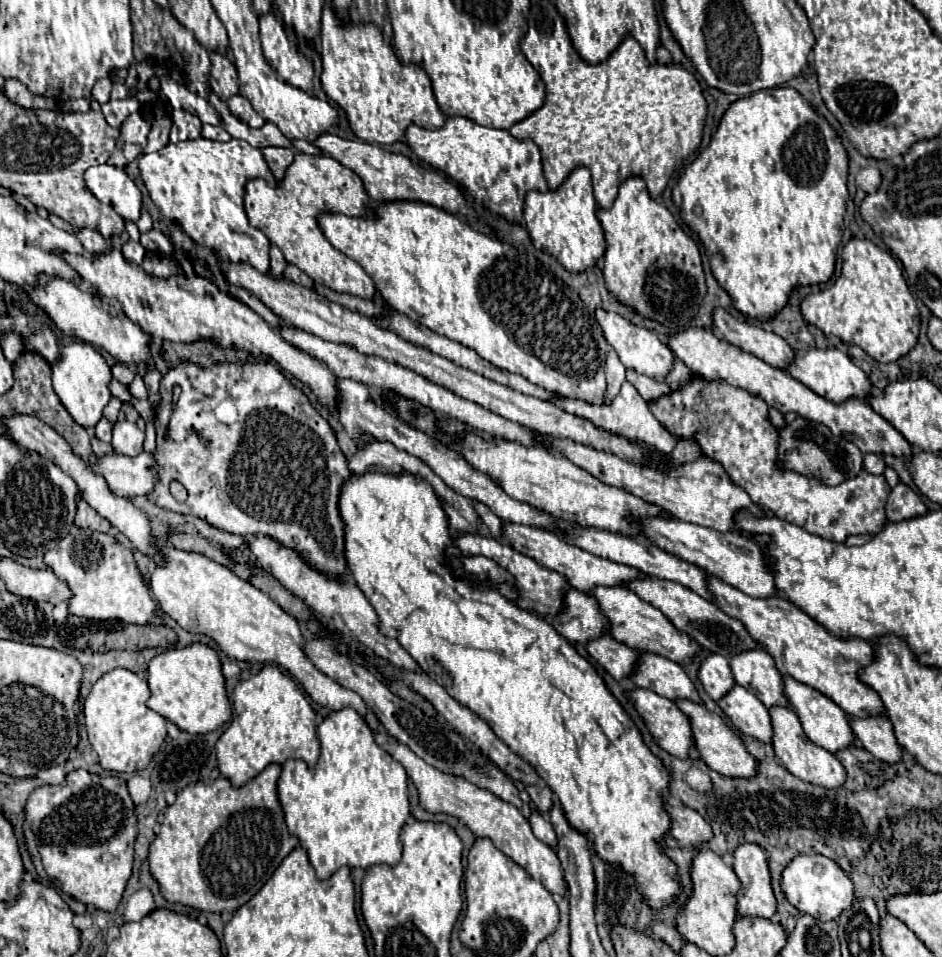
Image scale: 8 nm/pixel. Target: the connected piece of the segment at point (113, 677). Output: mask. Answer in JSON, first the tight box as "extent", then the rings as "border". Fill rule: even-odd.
{"extent":[84,668,166,774],"border":[[[124,668],[104,674],[84,702],[88,740],[98,754],[100,766],[114,774],[132,774],[146,768],[166,738],[166,720],[146,706],[150,690],[144,678]]]}

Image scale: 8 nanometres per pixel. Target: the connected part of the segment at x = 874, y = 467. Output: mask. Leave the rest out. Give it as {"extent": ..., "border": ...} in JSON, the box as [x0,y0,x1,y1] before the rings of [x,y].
{"extent":[864,454,886,474],"border":[[[864,454],[864,470],[870,474],[882,474],[886,468],[882,454]]]}

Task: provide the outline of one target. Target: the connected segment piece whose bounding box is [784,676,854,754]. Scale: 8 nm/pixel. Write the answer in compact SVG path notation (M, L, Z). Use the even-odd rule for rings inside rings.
M784 676L784 694L786 694L786 700L788 700L790 708L798 716L798 720L800 720L800 724L804 728L804 734L816 746L820 746L820 748L834 754L834 752L838 752L838 750L852 744L854 736L852 736L850 726L848 726L848 714L838 704L834 704L830 698L826 698L824 694L820 694L818 690L814 690L814 688L802 684L802 682L796 682L790 676Z

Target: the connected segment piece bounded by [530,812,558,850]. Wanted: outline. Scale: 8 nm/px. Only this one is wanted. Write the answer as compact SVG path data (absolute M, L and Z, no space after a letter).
M532 812L530 826L532 826L532 832L538 840L548 844L552 850L558 850L558 836L556 836L556 832L554 832L554 828L552 828L552 824L546 816L540 816L538 812Z

